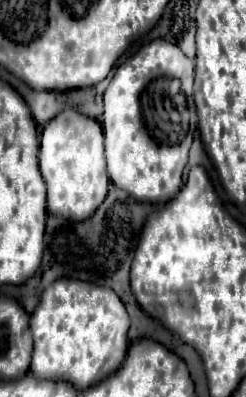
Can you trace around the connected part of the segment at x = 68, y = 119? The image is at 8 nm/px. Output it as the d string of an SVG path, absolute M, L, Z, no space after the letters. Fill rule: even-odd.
M64 110L50 120L40 138L40 172L48 186L48 212L72 222L90 218L108 194L104 136L96 120L76 110Z

